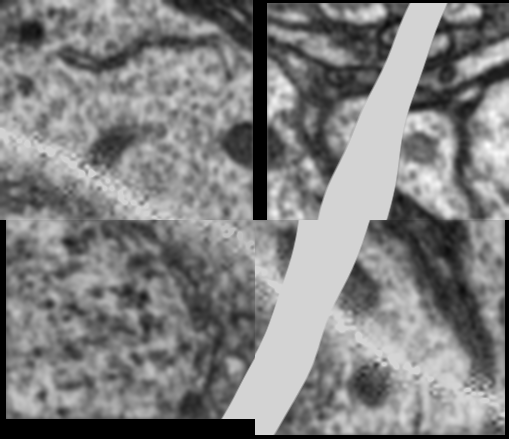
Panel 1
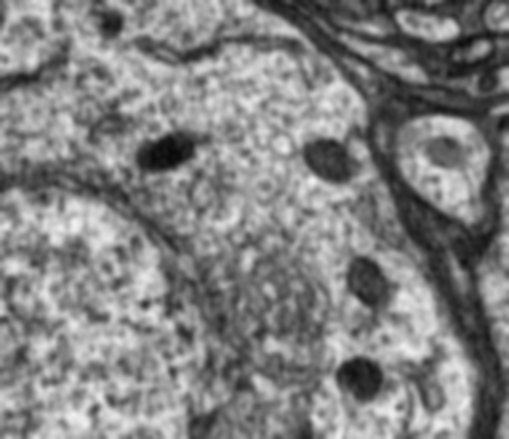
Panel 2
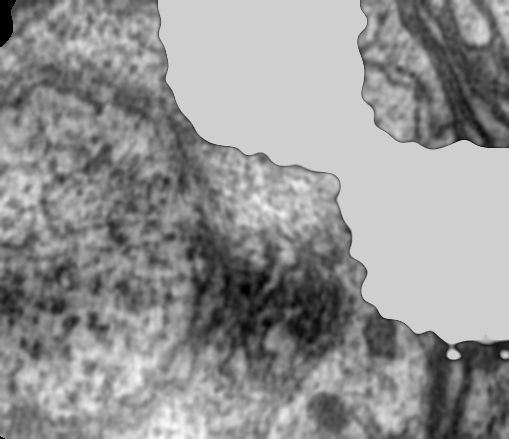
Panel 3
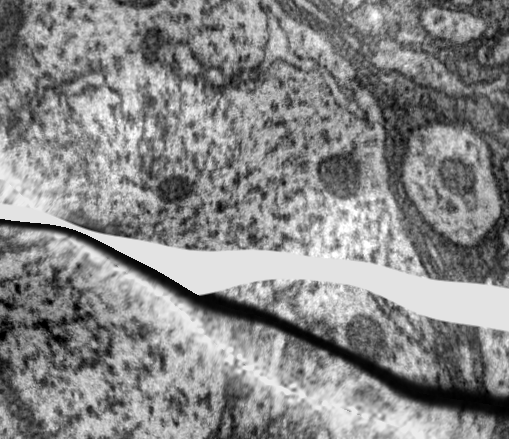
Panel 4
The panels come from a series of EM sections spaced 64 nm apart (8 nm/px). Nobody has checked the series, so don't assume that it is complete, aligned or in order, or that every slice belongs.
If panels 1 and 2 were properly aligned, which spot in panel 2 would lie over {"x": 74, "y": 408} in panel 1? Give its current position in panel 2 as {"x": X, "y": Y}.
{"x": 121, "y": 424}

